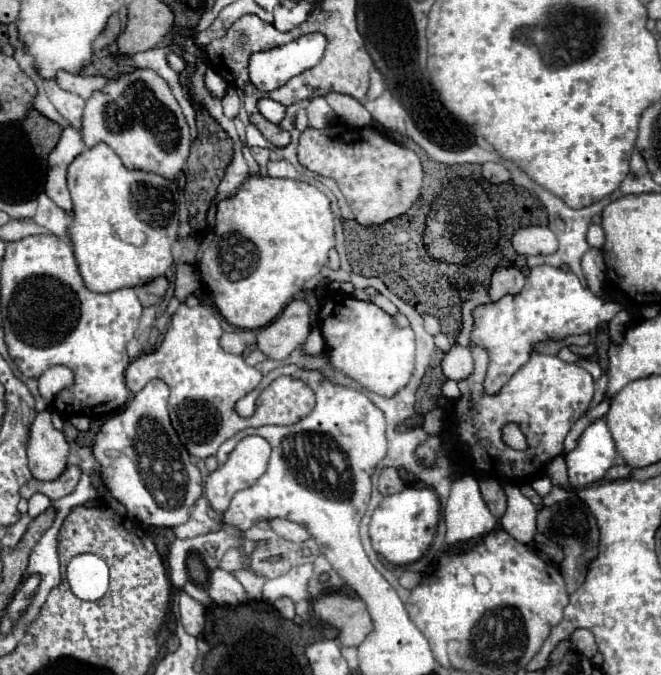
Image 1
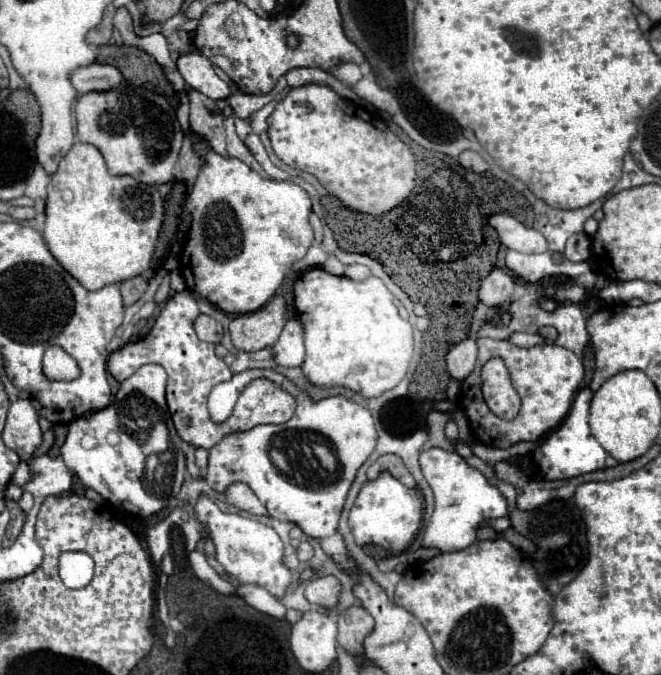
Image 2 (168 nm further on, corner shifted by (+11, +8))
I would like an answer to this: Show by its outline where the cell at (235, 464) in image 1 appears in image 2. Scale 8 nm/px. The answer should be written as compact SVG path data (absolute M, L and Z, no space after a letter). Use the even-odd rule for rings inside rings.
M207 496L199 498L195 506L195 518L207 526L205 536L213 540L217 562L231 578L235 578L241 586L255 584L267 588L275 598L285 596L285 590L291 584L293 574L283 562L283 542L271 526L243 514L221 512L217 504Z

